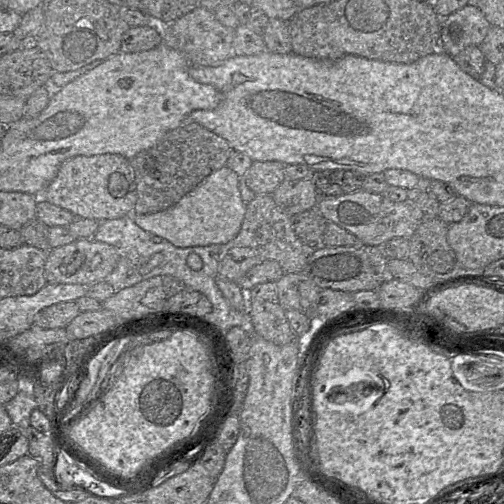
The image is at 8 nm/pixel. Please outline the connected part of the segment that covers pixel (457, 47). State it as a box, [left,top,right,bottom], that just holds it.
[440,3,490,57]

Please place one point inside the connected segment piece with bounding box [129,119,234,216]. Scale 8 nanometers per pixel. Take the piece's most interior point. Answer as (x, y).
(164, 173)

